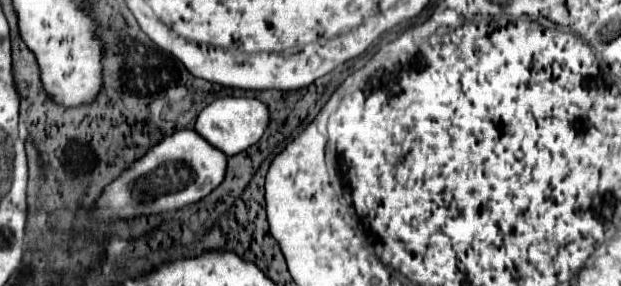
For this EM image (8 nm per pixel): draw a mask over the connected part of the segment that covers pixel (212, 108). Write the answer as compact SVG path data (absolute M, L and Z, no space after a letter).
M229 96L229 98L219 98L213 104L209 104L197 116L195 130L199 132L199 136L209 140L211 146L221 148L223 154L227 154L227 156L233 156L233 154L239 154L239 152L247 150L249 146L253 146L263 136L267 122L269 122L269 110L265 104L261 104L255 98Z

